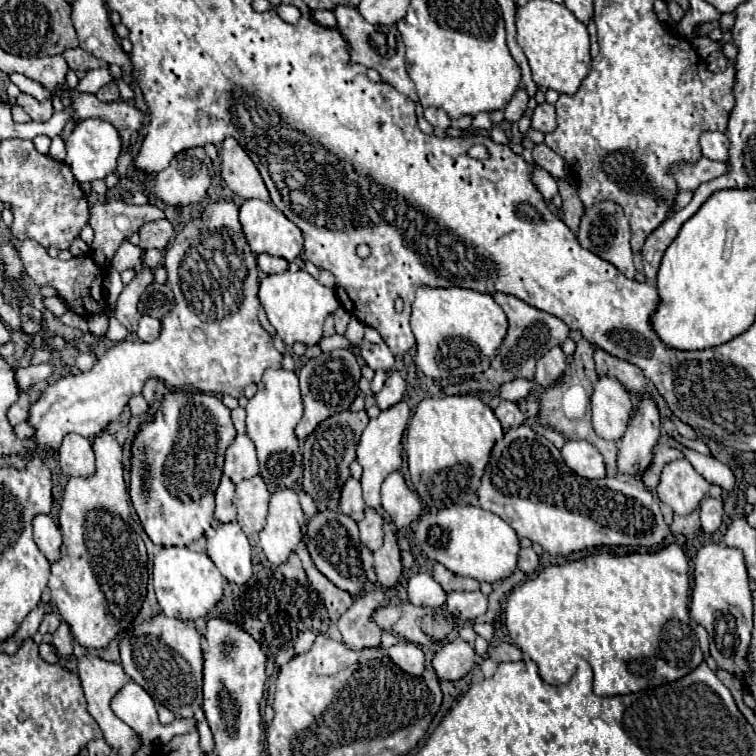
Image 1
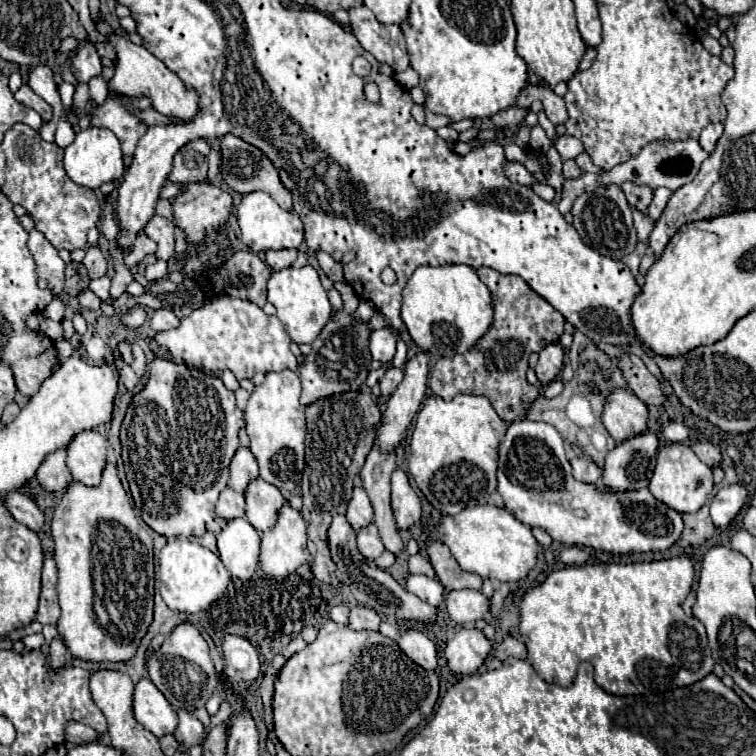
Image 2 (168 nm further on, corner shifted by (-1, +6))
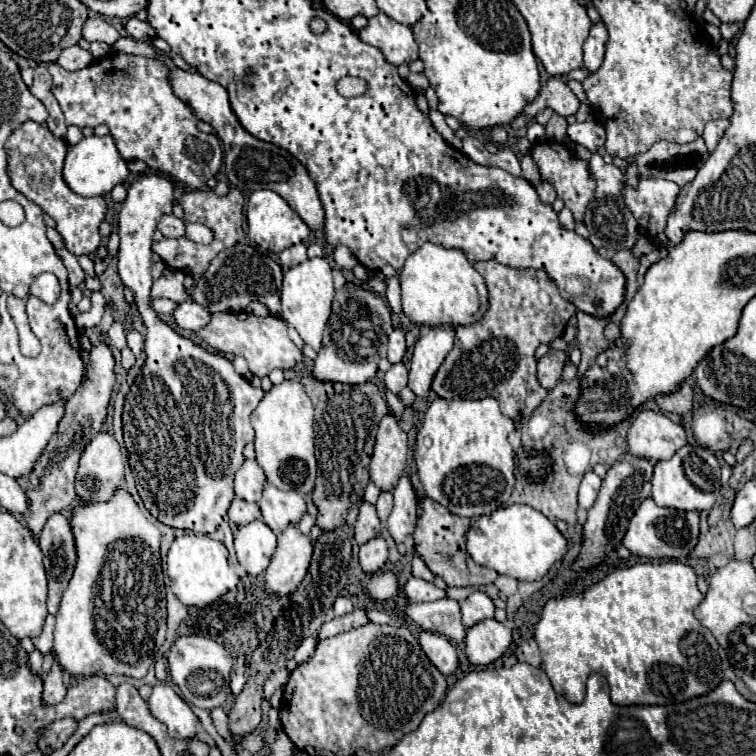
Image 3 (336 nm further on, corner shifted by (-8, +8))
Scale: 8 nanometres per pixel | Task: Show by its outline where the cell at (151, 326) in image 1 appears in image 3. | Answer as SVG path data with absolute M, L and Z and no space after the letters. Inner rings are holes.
M184 301L174 311L174 317L176 317L178 327L190 329L190 331L198 331L198 329L202 329L202 327L206 327L210 323L212 313L204 305L198 305L194 301Z

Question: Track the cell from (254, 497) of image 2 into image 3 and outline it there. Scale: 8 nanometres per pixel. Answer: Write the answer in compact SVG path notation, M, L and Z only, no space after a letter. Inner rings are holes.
M266 485L260 499L260 511L266 525L278 535L288 525L298 525L298 521L306 513L306 501L300 493L282 491L274 485Z

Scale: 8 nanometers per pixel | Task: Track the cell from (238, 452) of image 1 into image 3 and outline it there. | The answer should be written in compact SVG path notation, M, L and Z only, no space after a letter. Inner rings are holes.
M246 459L244 465L236 471L236 479L234 479L236 497L248 503L258 503L262 497L264 485L266 485L266 477L260 465L256 465L256 461Z

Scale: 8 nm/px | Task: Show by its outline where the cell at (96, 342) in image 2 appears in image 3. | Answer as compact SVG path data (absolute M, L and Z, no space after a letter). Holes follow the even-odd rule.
M116 319L112 323L112 327L108 329L108 339L118 349L124 349L126 347L126 335L124 335L124 321L122 319Z

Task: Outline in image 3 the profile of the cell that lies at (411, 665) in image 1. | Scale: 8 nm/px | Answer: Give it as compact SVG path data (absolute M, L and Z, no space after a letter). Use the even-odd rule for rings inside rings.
M422 631L420 633L420 647L428 655L428 659L440 669L442 675L450 675L458 667L458 653L450 645L450 641L444 635Z

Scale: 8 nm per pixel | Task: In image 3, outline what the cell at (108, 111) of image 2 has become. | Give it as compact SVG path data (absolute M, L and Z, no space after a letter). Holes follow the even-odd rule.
M110 53L78 71L68 73L58 63L50 63L48 71L54 79L52 93L66 115L66 125L80 129L106 125L124 161L140 159L152 171L180 179L190 189L206 189L206 181L218 173L224 157L220 139L198 129L198 119L190 105L172 91L170 67L160 59Z

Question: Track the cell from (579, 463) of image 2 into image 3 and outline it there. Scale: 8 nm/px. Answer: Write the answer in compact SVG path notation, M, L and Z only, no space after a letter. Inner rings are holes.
M588 471L580 483L580 489L578 489L578 507L590 509L596 501L600 485L602 485L602 479L594 471Z

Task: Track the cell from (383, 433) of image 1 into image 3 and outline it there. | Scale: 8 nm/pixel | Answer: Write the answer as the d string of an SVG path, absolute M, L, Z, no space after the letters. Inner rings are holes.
M450 325L428 327L428 331L424 331L418 337L410 359L410 381L408 381L408 385L418 397L428 395L432 377L442 365L444 357L450 353L452 345L454 345L454 327Z

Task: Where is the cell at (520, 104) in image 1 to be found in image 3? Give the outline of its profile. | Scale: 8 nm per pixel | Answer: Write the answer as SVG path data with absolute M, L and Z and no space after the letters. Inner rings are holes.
M552 77L546 87L540 89L540 95L536 99L526 105L523 112L512 122L514 129L519 129L526 126L536 114L544 111L544 107L550 107L554 113L562 115L562 117L568 117L568 115L574 115L580 107L580 101L578 97L570 91L568 83L558 79L558 77Z

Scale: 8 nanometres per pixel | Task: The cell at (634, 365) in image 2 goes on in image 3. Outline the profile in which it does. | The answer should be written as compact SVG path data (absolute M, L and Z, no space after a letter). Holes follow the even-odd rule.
M682 383L682 387L680 387L676 393L656 397L656 403L660 405L662 411L676 413L676 415L686 415L686 413L692 411L694 391L692 391L692 387L690 387L688 383Z

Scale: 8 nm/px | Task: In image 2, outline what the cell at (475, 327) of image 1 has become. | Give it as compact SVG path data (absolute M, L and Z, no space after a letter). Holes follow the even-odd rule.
M467 265L417 267L403 289L401 319L419 349L433 357L453 357L471 351L489 331L495 319L493 299L487 285Z

